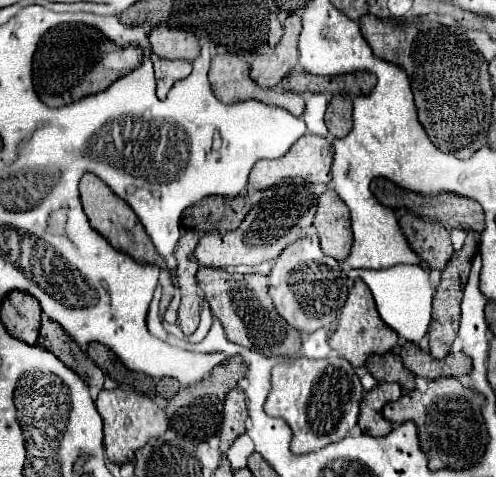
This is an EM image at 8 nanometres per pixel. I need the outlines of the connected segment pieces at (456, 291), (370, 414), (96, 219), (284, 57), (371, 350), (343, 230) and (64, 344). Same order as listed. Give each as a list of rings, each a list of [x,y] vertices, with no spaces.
[[[468,232],[468,238],[462,246],[462,250],[458,254],[454,254],[450,258],[450,262],[446,264],[446,268],[442,270],[442,280],[440,286],[436,288],[436,296],[434,296],[434,308],[432,308],[432,322],[428,328],[428,340],[430,340],[430,354],[434,354],[436,358],[444,358],[450,352],[450,346],[456,338],[458,332],[458,320],[460,320],[460,300],[462,300],[462,290],[464,284],[468,280],[468,272],[470,272],[470,260],[478,250],[478,242],[480,242],[480,234],[478,232]]]
[[[380,382],[370,392],[364,394],[360,404],[358,426],[370,436],[386,436],[392,430],[392,422],[388,422],[382,414],[386,402],[398,400],[402,388],[396,382]]]
[[[84,174],[80,178],[80,198],[82,198],[84,212],[90,220],[90,224],[94,226],[94,230],[100,232],[110,244],[114,244],[114,248],[130,254],[138,262],[148,262],[148,264],[166,268],[166,262],[158,256],[150,236],[146,234],[144,226],[140,224],[138,216],[134,214],[134,210],[120,196],[116,196],[96,174]]]
[[[292,12],[284,22],[284,36],[274,46],[272,54],[258,54],[252,62],[252,80],[266,88],[274,88],[282,76],[286,76],[298,62],[298,34],[300,14]]]
[[[360,278],[354,282],[354,286],[352,286],[352,290],[348,294],[348,300],[346,300],[344,308],[340,310],[338,318],[340,318],[340,326],[332,334],[330,346],[340,356],[350,360],[350,364],[354,364],[354,366],[362,366],[370,354],[384,354],[384,352],[388,352],[398,342],[398,334],[392,332],[392,328],[388,328],[382,322],[382,318],[376,312],[376,304],[374,304],[372,292],[368,290],[368,286]]]
[[[330,188],[318,198],[314,228],[318,232],[322,252],[336,258],[338,262],[344,262],[352,248],[350,212],[340,196]]]
[[[42,320],[38,346],[50,350],[56,354],[68,368],[72,368],[86,384],[102,388],[104,384],[104,372],[88,358],[86,352],[78,348],[78,344],[64,332],[64,328],[54,320]]]

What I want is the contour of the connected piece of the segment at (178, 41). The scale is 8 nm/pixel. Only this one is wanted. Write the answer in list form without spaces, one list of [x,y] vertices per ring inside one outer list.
[[[170,26],[152,28],[150,46],[154,54],[168,60],[176,60],[176,58],[194,60],[200,52],[200,42],[196,34],[180,28],[170,28]]]

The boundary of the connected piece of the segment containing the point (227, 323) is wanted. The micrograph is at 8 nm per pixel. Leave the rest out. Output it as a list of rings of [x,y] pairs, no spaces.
[[[200,268],[198,286],[212,314],[222,322],[228,340],[234,344],[258,350],[264,356],[294,356],[300,352],[300,334],[274,310],[268,296],[268,278],[264,274],[230,274],[220,268]]]

